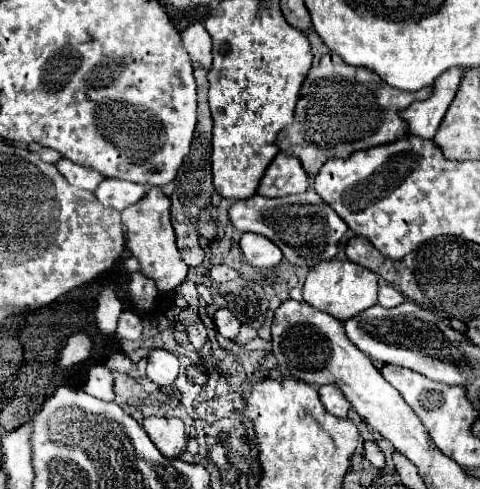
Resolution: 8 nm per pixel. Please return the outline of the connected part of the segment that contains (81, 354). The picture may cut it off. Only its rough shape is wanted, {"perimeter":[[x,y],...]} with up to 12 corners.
{"perimeter":[[76,332],[62,346],[56,368],[90,360],[94,340]]}

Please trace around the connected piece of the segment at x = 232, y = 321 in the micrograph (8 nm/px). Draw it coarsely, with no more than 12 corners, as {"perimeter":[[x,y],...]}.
{"perimeter":[[230,310],[216,312],[216,330],[224,338],[236,338],[240,320]]}

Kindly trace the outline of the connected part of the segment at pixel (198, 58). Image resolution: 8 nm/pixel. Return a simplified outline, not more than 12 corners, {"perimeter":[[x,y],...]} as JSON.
{"perimeter":[[202,22],[182,32],[192,62],[212,66],[212,36]]}

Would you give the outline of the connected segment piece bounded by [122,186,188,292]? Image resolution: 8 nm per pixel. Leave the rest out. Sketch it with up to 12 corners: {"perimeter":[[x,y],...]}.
{"perimeter":[[152,186],[122,210],[126,246],[160,292],[186,280],[170,198]]}

